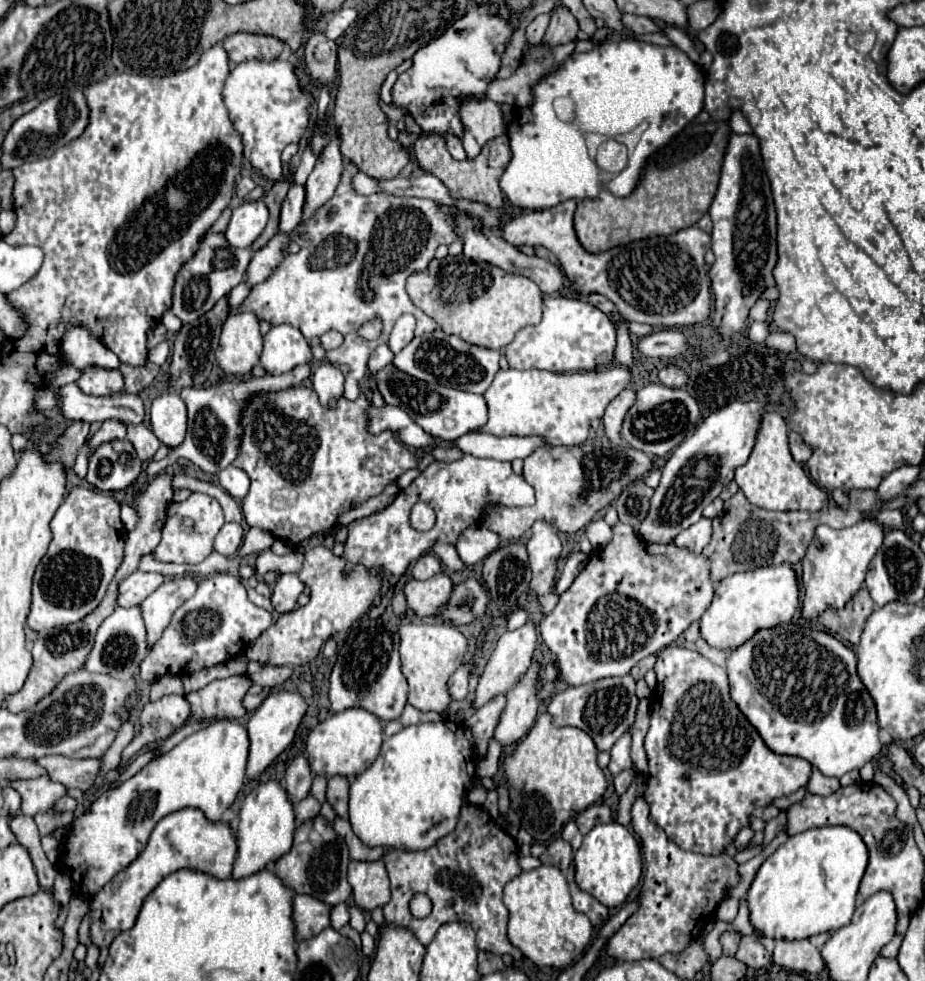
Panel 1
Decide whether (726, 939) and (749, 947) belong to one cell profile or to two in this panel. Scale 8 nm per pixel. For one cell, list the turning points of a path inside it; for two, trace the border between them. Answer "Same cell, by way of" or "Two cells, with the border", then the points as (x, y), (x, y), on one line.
Two cells, with the border (735, 957), (735, 954), (739, 949), (741, 936)

